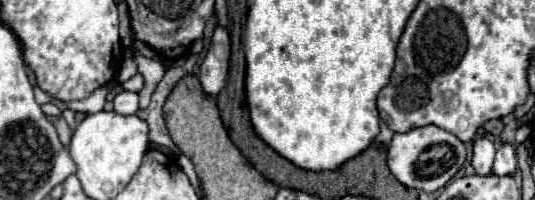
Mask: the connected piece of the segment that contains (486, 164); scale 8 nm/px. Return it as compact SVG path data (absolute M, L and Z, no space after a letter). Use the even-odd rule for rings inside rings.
M481 137L473 141L473 159L471 165L475 167L475 171L479 175L489 175L491 173L491 165L495 159L495 145L489 137Z

